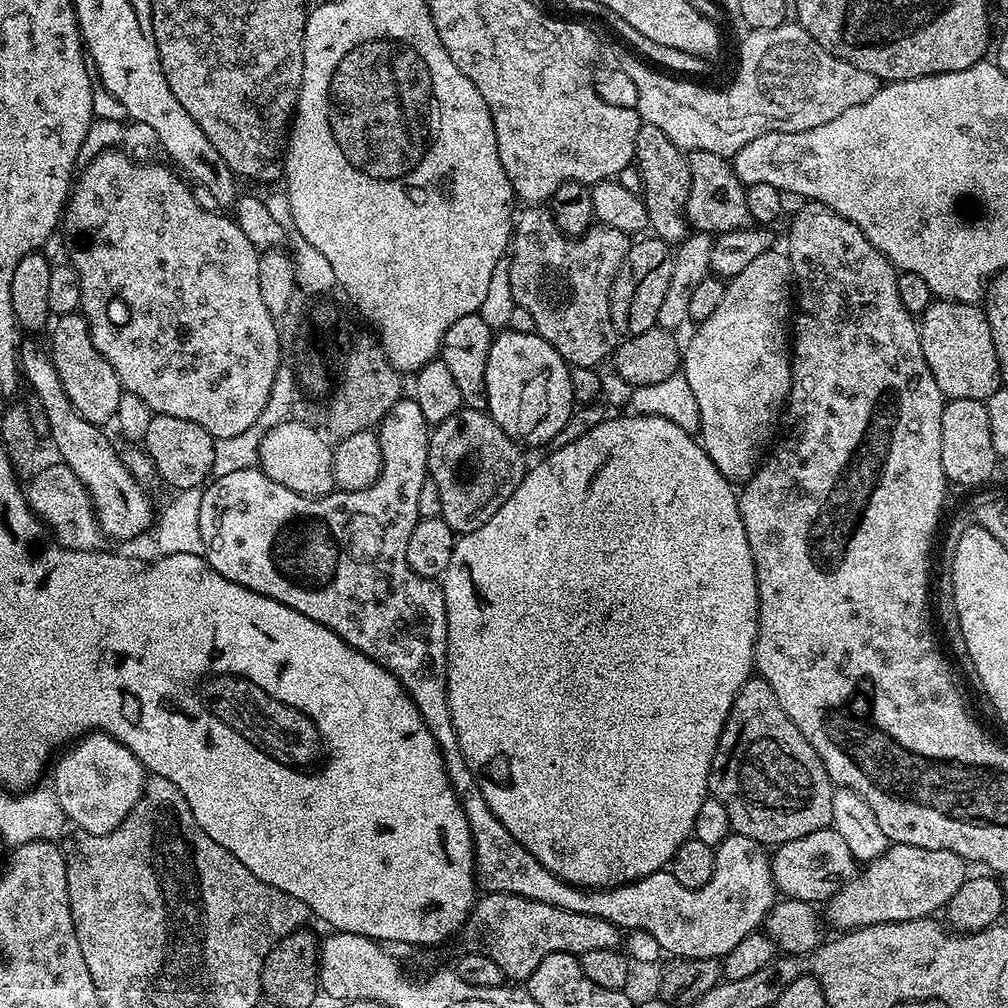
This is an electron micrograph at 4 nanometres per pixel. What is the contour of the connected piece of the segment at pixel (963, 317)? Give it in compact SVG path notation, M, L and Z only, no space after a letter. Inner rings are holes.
M936 298L925 312L919 313L918 327L926 366L930 366L930 374L934 374L934 382L938 382L944 397L986 402L990 394L1000 389L998 354L994 350L988 314L983 307Z

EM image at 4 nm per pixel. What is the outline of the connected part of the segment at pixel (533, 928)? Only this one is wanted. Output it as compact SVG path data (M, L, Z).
M484 892L477 899L467 931L477 932L475 951L498 962L505 977L512 982L524 982L534 972L534 966L551 952L583 954L590 950L619 949L621 929L602 918L590 914L574 914L570 910L558 910L558 906L546 906L546 902L534 902L505 892Z

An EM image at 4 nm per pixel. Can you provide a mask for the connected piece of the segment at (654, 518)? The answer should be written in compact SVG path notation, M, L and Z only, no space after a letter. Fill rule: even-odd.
M627 414L617 420L606 418L594 430L586 430L582 438L574 438L570 446L552 448L545 460L540 460L536 465L529 467L524 473L522 482L518 482L518 490L498 506L494 518L486 522L486 526L478 526L478 530L465 532L457 539L454 550L450 554L450 566L446 573L446 599L448 611L448 673L446 674L446 690L448 691L448 705L450 706L450 718L454 722L454 730L458 734L458 746L462 746L462 754L466 758L466 766L474 774L478 786L482 790L482 798L490 806L490 810L554 874L558 879L571 884L577 884L579 888L617 888L619 884L629 884L638 878L646 878L650 874L661 871L665 866L671 865L674 850L682 846L692 836L694 830L694 817L698 815L698 809L702 802L709 799L708 775L712 759L718 746L718 738L724 729L726 718L730 714L730 706L738 694L738 690L754 672L756 659L756 635L758 634L758 582L754 570L754 558L750 554L750 542L746 542L746 526L742 526L742 514L737 489L732 481L710 462L704 445L693 433L682 430L680 426L674 426L672 422L657 416L637 416Z

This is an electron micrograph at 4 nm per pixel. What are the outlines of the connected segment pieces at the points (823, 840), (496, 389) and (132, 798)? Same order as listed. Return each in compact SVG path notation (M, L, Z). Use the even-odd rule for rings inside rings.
M831 826L822 830L814 830L814 834L806 834L806 838L794 838L794 842L779 845L771 853L770 859L777 893L789 900L804 900L813 906L819 905L819 900L820 903L827 902L858 871L858 862L850 854L850 846L846 846L846 841Z
M497 331L486 358L488 415L511 440L524 446L547 445L566 426L566 418L570 418L574 407L569 367L562 354L535 331Z
M90 732L79 737L64 754L60 761L55 761L56 769L55 764L51 769L50 788L67 819L72 824L76 823L80 832L95 836L110 834L110 830L114 830L126 818L126 814L134 810L144 792L144 763L122 742L104 732Z

